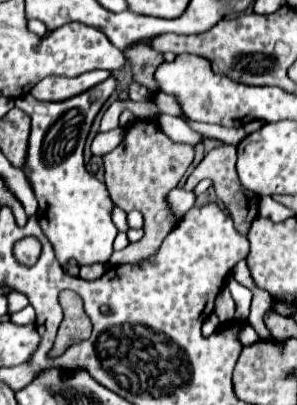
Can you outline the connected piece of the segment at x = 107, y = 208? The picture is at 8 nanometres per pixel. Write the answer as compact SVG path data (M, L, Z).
M110 77L76 97L56 103L36 101L32 95L16 99L16 107L32 117L26 167L38 199L38 219L44 235L54 247L56 259L62 265L66 265L70 259L76 259L80 265L90 265L96 261L104 263L112 255L112 243L118 235L118 229L112 223L114 201L110 199L106 185L86 171L82 151L94 117L114 93L116 85L118 79Z

